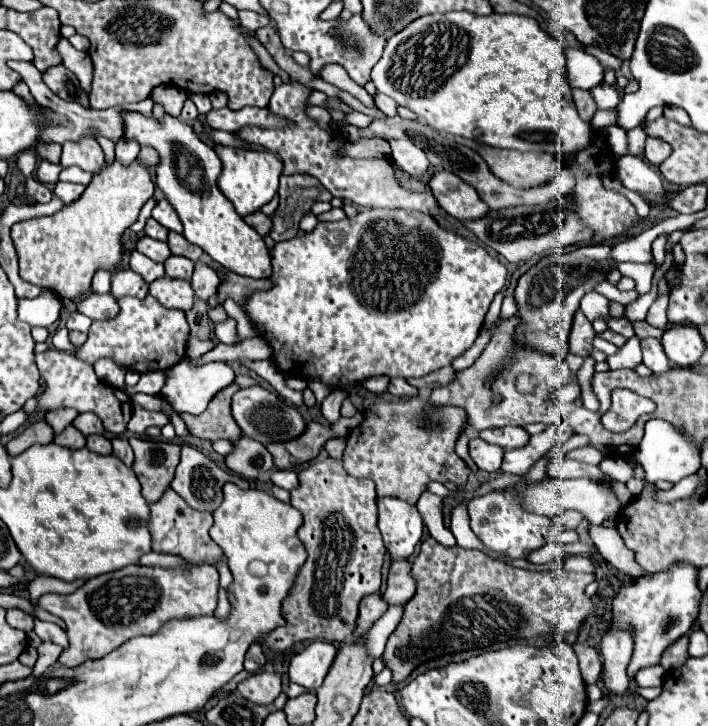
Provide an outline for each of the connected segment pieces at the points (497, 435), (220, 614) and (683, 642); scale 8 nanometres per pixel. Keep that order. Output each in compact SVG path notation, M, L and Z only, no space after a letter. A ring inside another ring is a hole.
M506 426L506 428L490 428L490 430L482 430L480 438L490 442L490 444L498 444L504 450L512 450L512 448L520 448L528 444L530 434L520 428L520 426Z
M222 587L219 588L218 598L219 598L219 602L214 615L220 619L227 618L231 610L231 605L228 600L227 590L225 588Z
M680 636L678 642L670 644L670 648L666 648L666 652L662 654L660 666L666 670L680 668L686 660L688 660L688 636Z

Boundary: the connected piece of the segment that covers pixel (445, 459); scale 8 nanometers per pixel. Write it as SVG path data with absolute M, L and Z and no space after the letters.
M416 396L410 400L398 400L398 402L376 402L370 408L366 408L362 416L364 420L360 422L360 426L356 426L348 434L348 446L344 450L342 462L350 476L370 478L376 484L376 492L380 498L396 496L400 500L406 500L408 504L416 504L420 494L428 488L430 482L442 482L442 484L450 482L458 486L466 484L470 476L470 468L454 452L456 440L466 428L466 412L462 412L462 408L452 404L436 406L436 404L430 404L426 396Z

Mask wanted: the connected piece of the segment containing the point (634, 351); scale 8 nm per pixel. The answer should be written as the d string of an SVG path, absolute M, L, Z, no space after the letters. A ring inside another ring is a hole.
M634 335L632 338L628 339L626 344L624 344L616 354L607 357L606 362L610 370L622 368L634 370L634 368L642 362L640 338Z

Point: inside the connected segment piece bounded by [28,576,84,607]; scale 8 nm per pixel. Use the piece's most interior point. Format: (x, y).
(43, 585)

